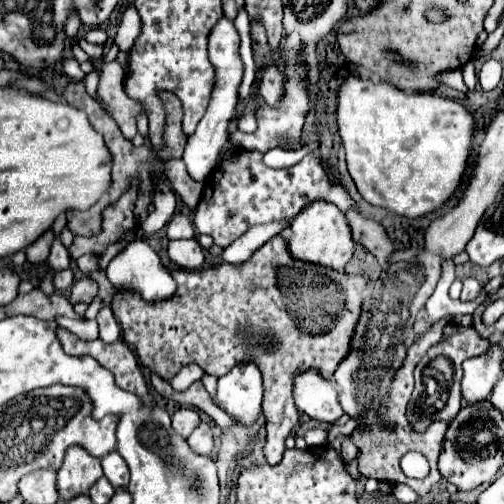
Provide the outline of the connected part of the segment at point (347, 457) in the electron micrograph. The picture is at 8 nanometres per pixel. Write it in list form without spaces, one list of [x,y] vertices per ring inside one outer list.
[[[346,436],[341,446],[341,457],[345,463],[356,459],[360,449],[351,441],[350,436]]]

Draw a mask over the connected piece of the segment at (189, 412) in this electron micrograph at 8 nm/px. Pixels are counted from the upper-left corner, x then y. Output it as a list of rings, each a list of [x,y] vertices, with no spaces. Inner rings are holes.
[[[179,408],[177,412],[173,412],[171,418],[173,418],[173,430],[177,434],[181,434],[183,438],[187,438],[201,422],[197,410],[193,410],[193,408]]]

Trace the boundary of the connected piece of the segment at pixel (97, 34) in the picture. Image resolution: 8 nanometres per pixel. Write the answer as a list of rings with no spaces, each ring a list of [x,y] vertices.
[[[93,28],[93,30],[89,30],[89,32],[85,34],[85,40],[91,42],[91,44],[105,46],[105,42],[107,42],[107,32],[101,30],[101,28]]]

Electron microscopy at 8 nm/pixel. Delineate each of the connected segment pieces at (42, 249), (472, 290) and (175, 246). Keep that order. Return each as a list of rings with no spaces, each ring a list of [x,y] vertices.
[[[47,230],[37,242],[33,242],[31,246],[25,248],[25,254],[27,254],[27,262],[31,264],[43,264],[49,256],[49,248],[53,244],[53,232]]]
[[[467,278],[465,282],[463,282],[463,292],[461,292],[461,300],[463,302],[467,302],[467,300],[473,300],[477,294],[479,294],[479,290],[481,290],[483,286],[475,280],[475,278]]]
[[[171,240],[169,242],[169,258],[173,264],[181,268],[199,268],[205,260],[203,248],[197,240]]]

